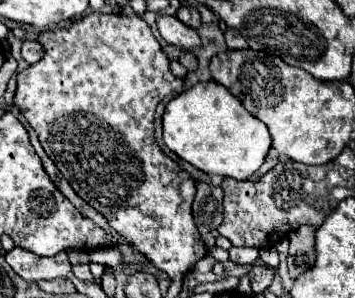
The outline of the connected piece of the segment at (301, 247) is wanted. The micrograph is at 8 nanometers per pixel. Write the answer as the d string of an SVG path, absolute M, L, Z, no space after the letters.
M302 225L290 233L288 271L290 271L292 279L296 279L300 273L308 271L316 261L314 233L316 233L316 227L312 227L312 225Z

